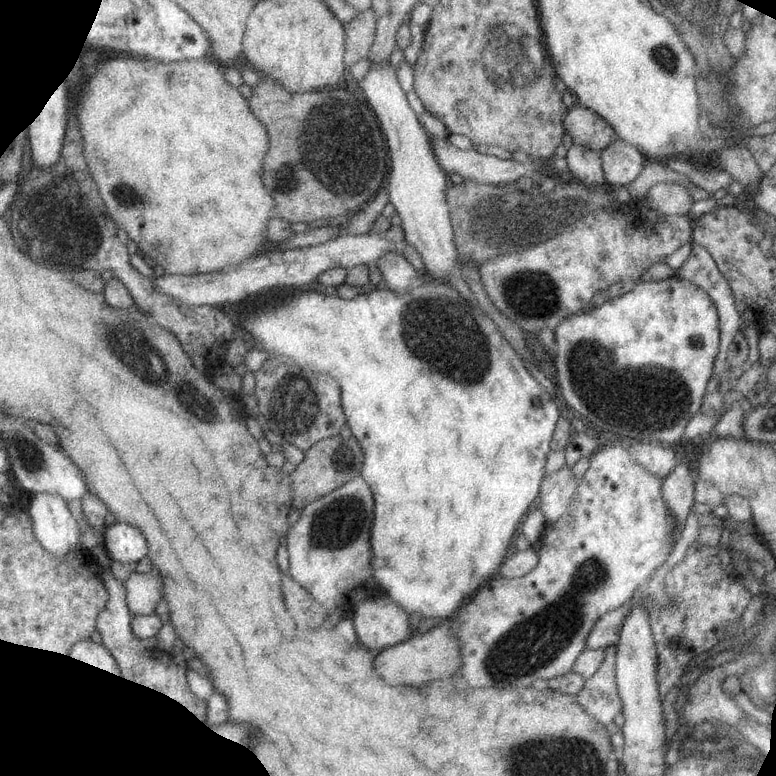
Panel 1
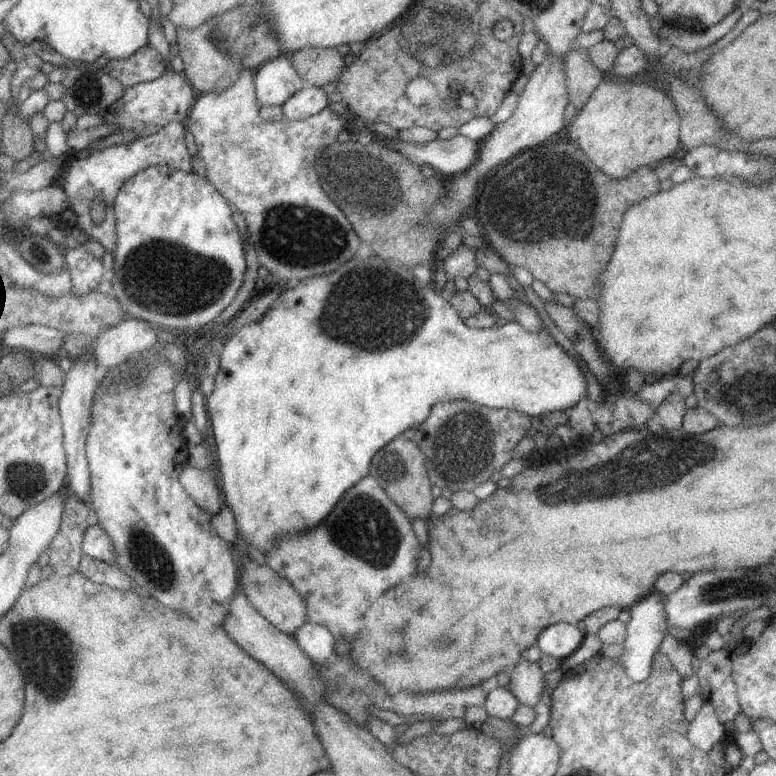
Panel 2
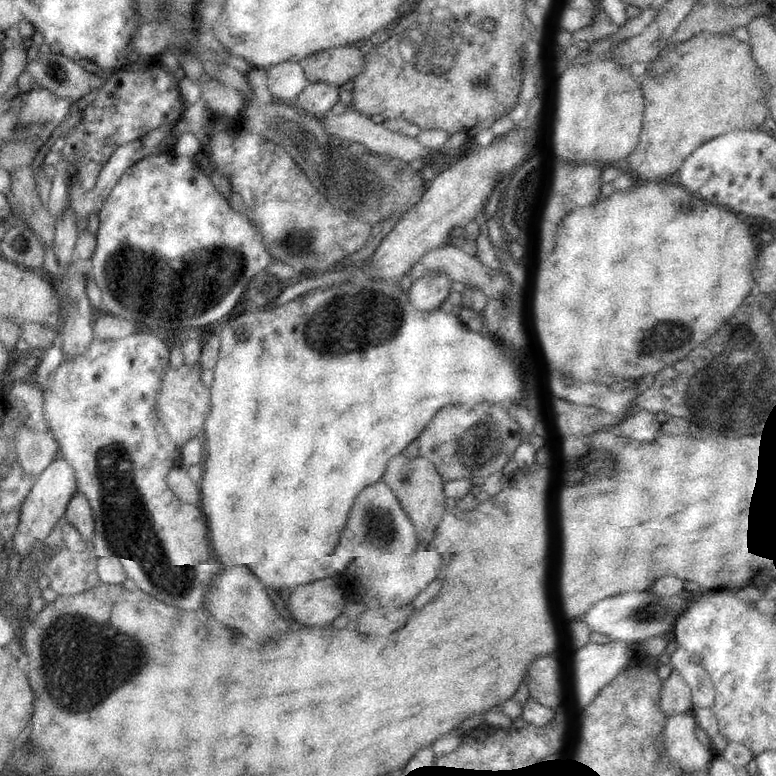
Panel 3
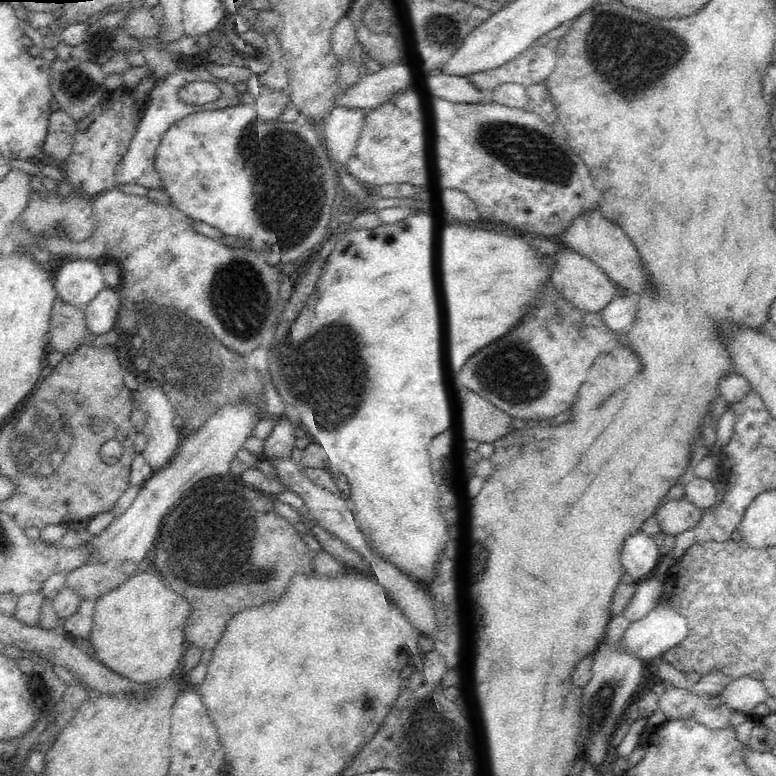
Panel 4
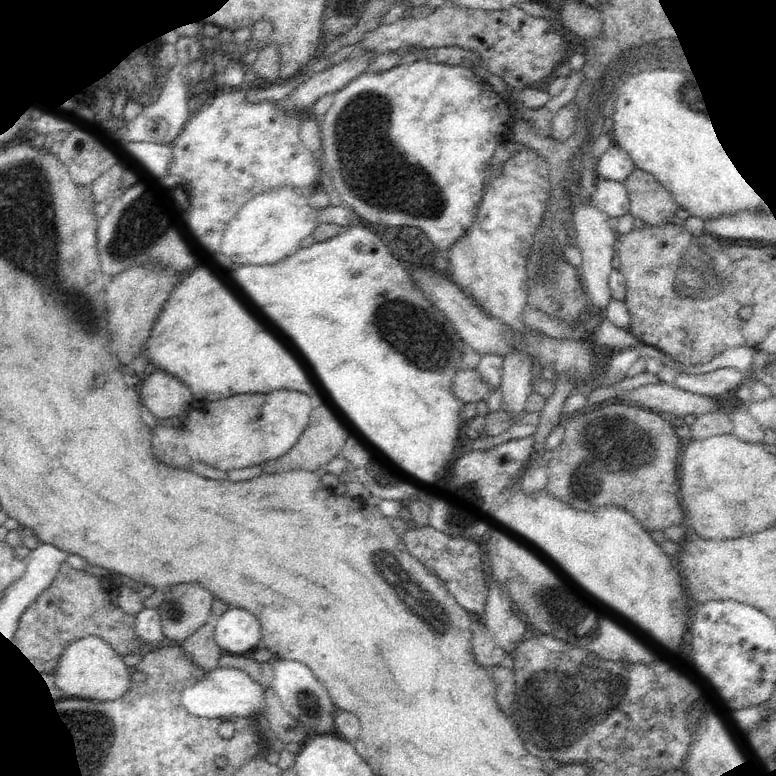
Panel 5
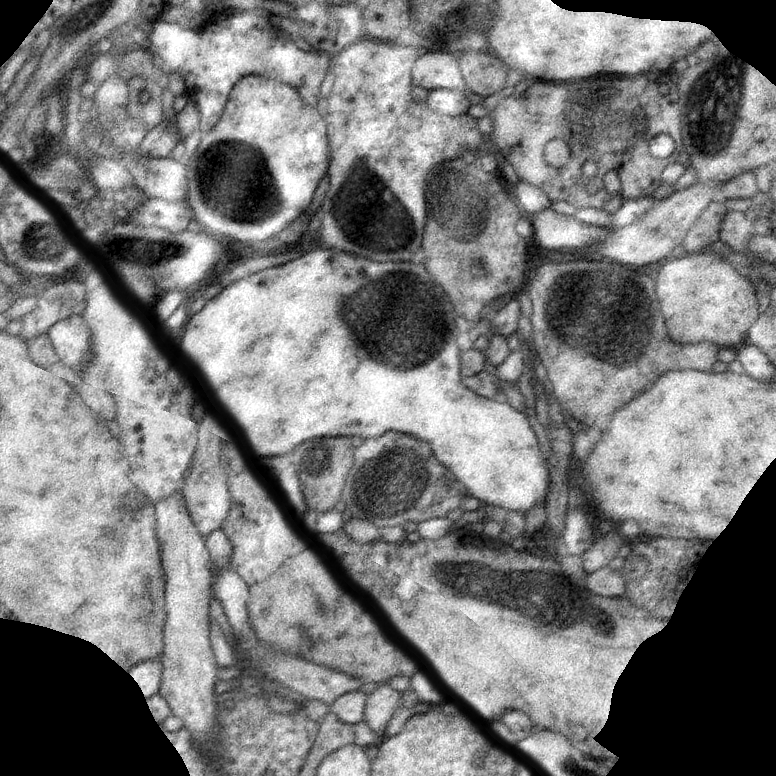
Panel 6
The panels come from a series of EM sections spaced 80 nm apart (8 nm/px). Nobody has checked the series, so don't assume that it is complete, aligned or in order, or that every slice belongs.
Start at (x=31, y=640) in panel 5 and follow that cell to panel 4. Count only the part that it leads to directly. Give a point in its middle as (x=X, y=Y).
(x=765, y=455)

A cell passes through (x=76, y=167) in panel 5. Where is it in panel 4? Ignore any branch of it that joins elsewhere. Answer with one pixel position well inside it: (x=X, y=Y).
(x=535, y=66)

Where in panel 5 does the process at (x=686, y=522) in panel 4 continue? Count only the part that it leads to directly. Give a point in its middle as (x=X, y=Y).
(x=184, y=610)

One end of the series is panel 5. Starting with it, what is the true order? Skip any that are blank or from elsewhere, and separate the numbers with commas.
5, 3, 1, 4, 2, 6

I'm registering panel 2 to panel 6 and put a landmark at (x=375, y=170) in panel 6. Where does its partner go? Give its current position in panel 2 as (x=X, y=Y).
(x=280, y=197)

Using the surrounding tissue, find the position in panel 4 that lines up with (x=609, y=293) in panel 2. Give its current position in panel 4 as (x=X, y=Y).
(x=317, y=601)

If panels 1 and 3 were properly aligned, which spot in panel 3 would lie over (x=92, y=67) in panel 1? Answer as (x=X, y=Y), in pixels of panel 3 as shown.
(x=772, y=233)

